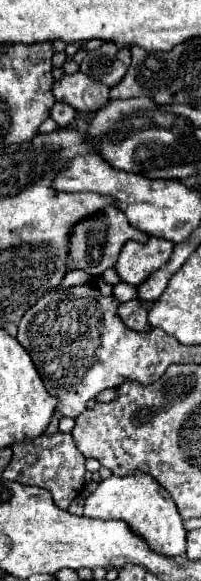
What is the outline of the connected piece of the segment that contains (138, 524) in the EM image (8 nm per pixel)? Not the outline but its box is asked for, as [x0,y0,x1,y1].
[85,473,185,557]

